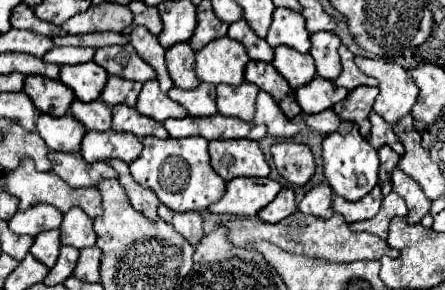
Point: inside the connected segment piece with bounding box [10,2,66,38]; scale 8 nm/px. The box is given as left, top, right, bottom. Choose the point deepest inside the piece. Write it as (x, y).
(22, 16)

